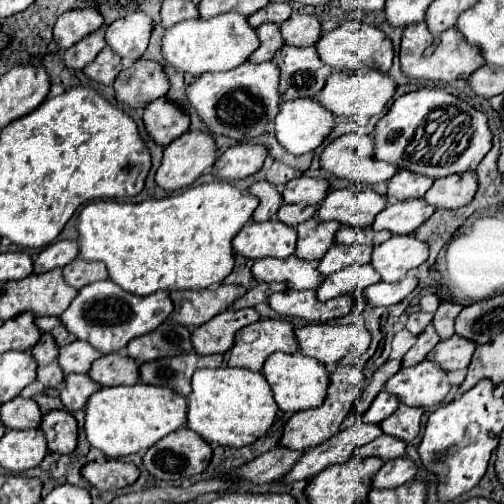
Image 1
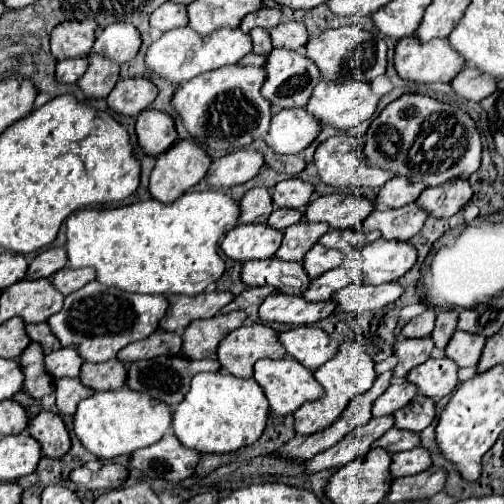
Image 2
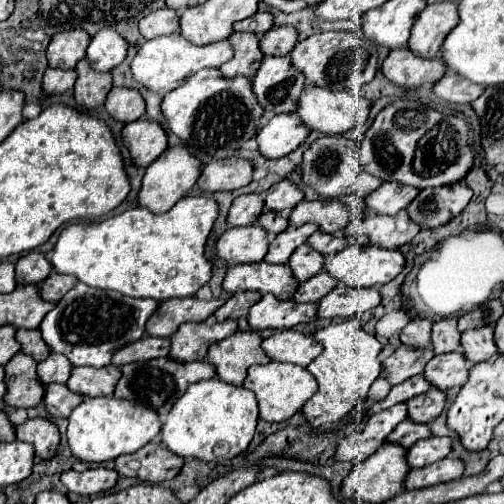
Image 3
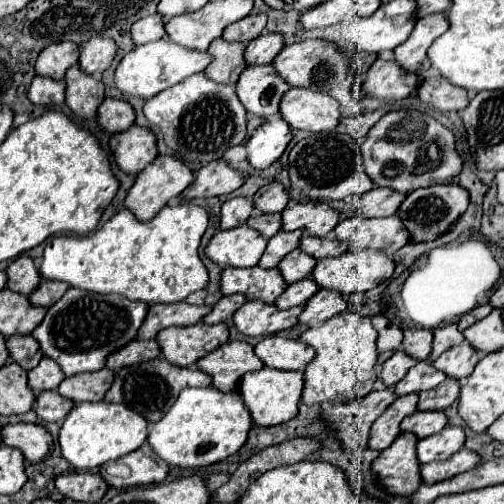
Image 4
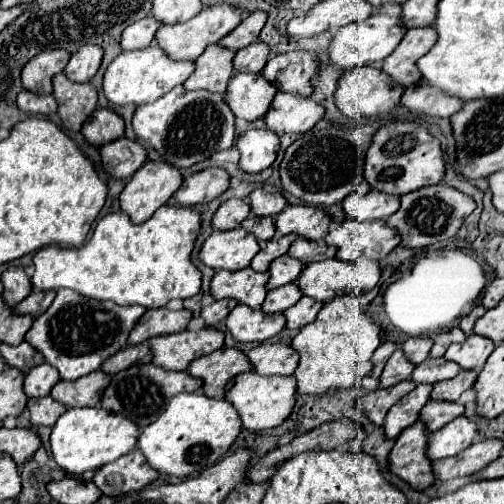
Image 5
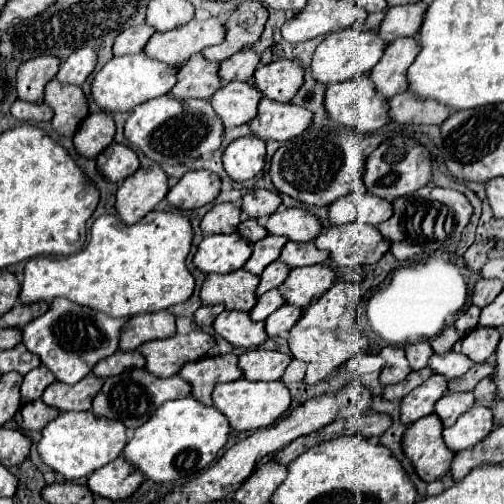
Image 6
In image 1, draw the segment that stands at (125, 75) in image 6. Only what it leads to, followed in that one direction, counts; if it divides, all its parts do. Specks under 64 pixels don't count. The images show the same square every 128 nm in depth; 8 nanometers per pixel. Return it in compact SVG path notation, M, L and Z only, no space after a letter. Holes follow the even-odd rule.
M220 14L212 20L184 20L166 30L162 38L164 62L182 74L202 76L206 72L232 70L248 60L248 56L258 48L256 30L248 26L246 16L240 14Z

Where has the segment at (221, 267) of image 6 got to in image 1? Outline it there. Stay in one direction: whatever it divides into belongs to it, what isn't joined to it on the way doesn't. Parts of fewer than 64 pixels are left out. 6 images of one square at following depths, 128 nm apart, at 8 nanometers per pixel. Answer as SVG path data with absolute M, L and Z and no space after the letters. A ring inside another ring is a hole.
M248 222L232 240L232 248L246 258L290 256L296 248L296 230L282 222Z

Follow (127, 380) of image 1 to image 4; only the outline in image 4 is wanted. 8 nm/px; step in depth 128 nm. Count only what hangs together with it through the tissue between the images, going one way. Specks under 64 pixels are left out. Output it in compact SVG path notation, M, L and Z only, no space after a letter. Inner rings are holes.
M102 368L100 372L88 372L82 376L64 378L58 386L58 394L72 400L72 402L98 402L104 398L106 390L110 388L114 372Z

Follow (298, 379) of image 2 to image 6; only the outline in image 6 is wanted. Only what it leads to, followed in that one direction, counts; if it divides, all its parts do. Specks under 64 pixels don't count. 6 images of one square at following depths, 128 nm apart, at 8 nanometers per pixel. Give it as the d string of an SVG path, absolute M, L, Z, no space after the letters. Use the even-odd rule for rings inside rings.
M240 378L236 382L218 384L212 392L212 402L214 402L214 408L228 418L232 430L244 432L244 430L266 428L276 418L280 418L290 406L290 392L288 388L284 388L282 382L250 382Z

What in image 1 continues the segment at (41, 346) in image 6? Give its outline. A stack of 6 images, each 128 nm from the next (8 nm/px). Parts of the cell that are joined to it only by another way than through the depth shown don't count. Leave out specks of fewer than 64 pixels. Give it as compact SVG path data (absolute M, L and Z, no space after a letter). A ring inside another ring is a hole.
M100 280L80 288L72 304L60 316L60 320L66 326L66 330L72 332L78 340L90 342L102 356L108 356L122 350L132 338L156 330L168 318L170 312L172 312L172 300L168 292L156 292L152 296L142 298L124 292L120 286L112 284L112 280Z

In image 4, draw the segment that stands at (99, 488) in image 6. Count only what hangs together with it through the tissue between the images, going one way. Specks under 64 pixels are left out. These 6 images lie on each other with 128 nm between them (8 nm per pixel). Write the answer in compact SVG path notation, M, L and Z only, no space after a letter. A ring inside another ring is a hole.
M148 444L142 448L122 456L116 462L100 466L100 476L106 480L110 488L132 488L132 486L148 486L158 484L166 478L168 464L160 460Z

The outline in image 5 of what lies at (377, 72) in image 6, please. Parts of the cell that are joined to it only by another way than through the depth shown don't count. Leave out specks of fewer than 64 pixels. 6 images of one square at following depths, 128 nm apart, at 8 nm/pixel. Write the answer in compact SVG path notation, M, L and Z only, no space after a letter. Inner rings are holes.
M432 26L408 30L396 50L384 58L382 72L396 86L414 86L420 82L420 72L416 72L416 60L422 58L430 46L436 42L436 32Z

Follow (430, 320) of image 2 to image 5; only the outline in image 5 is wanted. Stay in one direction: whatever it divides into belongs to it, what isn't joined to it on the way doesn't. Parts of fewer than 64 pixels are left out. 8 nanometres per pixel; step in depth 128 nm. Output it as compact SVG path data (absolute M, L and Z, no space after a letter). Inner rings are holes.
M408 338L404 344L402 344L402 350L406 354L406 358L412 362L412 364L420 364L428 358L430 350L432 350L432 338Z

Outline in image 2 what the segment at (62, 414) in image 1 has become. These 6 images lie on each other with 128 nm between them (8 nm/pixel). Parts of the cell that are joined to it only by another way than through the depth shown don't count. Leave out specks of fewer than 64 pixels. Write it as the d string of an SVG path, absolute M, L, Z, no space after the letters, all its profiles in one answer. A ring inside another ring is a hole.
M40 412L28 422L26 430L34 440L40 440L44 456L60 458L70 450L70 436L58 414Z

